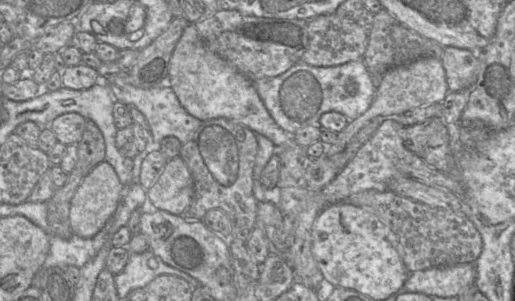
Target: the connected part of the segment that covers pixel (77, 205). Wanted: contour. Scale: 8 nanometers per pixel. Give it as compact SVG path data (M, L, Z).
M105 160L96 165L82 180L70 202L70 227L72 233L82 238L97 234L114 215L123 197L121 184L114 168Z

